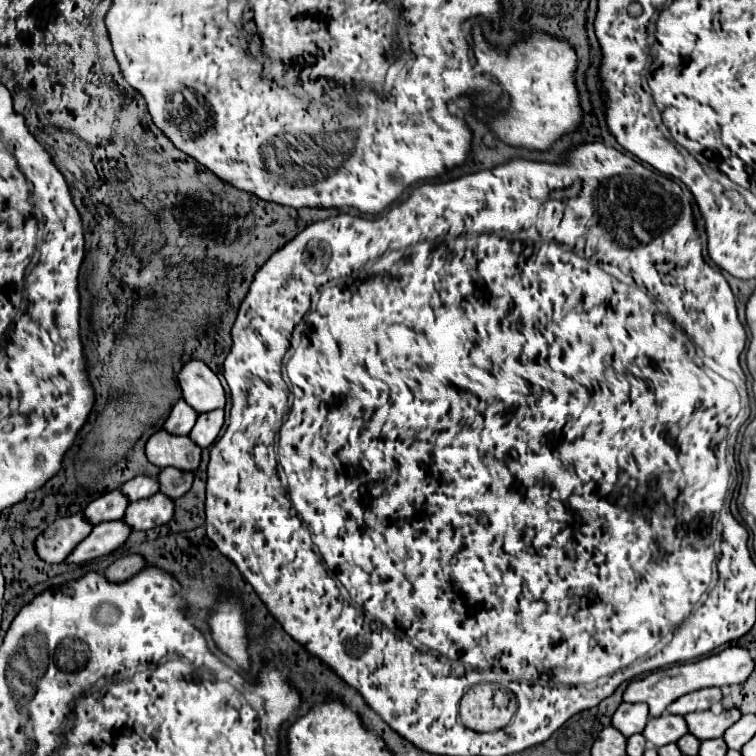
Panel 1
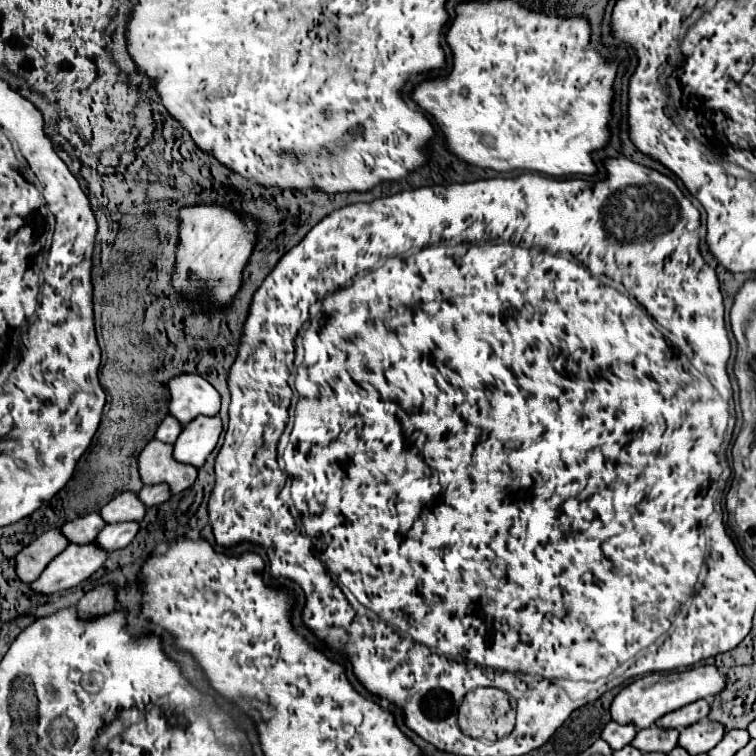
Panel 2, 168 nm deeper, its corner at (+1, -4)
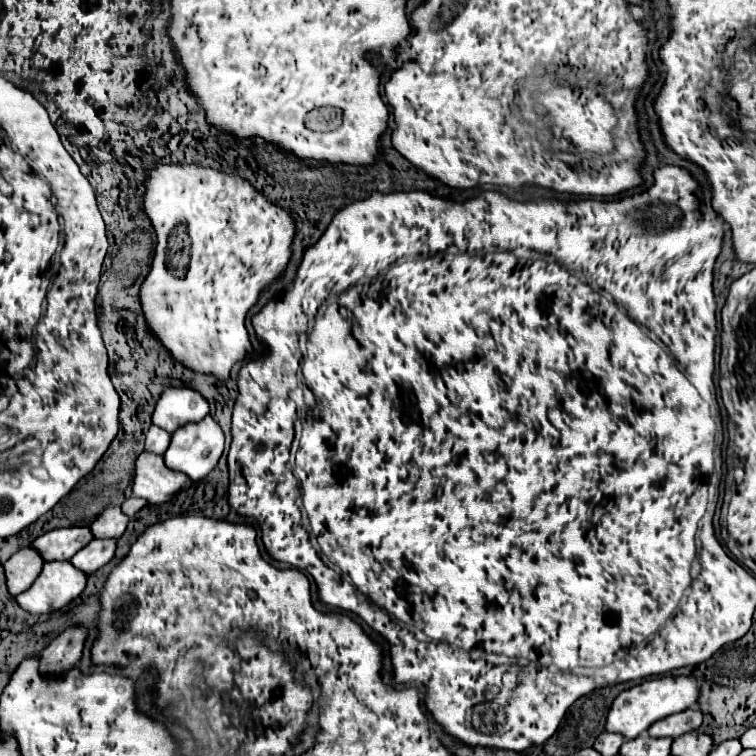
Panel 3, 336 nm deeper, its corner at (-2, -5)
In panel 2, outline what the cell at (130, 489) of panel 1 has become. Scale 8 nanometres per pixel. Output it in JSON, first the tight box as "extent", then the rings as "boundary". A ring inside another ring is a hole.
{"extent":[101,491,147,523],"boundary":[[[127,491],[119,493],[101,509],[101,517],[107,523],[119,523],[119,521],[141,521],[145,517],[147,507],[141,503],[137,493]]]}

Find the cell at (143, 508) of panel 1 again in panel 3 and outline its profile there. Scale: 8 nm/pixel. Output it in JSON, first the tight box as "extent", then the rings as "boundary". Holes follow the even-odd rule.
{"extent":[70,540,116,574],"boundary":[[[92,540],[86,548],[78,550],[78,554],[70,558],[70,564],[76,570],[82,570],[84,574],[92,574],[112,560],[114,550],[116,540]]]}

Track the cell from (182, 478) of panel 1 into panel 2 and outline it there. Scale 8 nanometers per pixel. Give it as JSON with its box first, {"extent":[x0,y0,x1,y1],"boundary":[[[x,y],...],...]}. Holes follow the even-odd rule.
{"extent":[139,483,171,507],"boundary":[[[161,483],[161,485],[145,485],[139,491],[139,499],[147,507],[153,507],[153,505],[159,505],[159,503],[167,503],[171,499],[171,489],[165,483]]]}

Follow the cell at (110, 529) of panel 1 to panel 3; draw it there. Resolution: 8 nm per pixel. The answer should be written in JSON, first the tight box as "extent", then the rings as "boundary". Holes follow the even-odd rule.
{"extent":[16,562,86,614],"boundary":[[[46,562],[34,584],[16,596],[16,604],[30,614],[56,612],[70,604],[86,586],[86,576],[70,562]]]}

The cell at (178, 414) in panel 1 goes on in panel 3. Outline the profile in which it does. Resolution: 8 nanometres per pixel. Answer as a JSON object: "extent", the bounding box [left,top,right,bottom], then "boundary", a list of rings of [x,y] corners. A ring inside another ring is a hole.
{"extent":[144,426,170,454],"boundary":[[[152,426],[146,434],[146,442],[144,448],[152,454],[164,454],[166,448],[170,444],[170,434],[166,434],[166,430],[158,430],[158,426]]]}

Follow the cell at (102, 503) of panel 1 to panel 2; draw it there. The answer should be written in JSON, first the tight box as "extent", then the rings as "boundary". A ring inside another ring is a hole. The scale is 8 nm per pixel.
{"extent":[61,513,107,545],"boundary":[[[89,513],[87,517],[79,517],[79,519],[73,519],[73,521],[65,523],[61,527],[61,531],[63,531],[65,537],[69,537],[71,543],[85,545],[85,543],[95,541],[95,537],[101,533],[101,529],[105,525],[107,523],[99,513]]]}

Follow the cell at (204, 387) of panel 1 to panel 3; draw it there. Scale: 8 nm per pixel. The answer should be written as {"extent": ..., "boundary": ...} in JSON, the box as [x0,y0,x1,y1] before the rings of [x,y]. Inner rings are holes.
{"extent":[152,388,208,434],"boundary":[[[166,388],[152,412],[152,424],[172,434],[188,422],[202,420],[208,416],[208,410],[208,402],[198,392],[190,388]]]}

